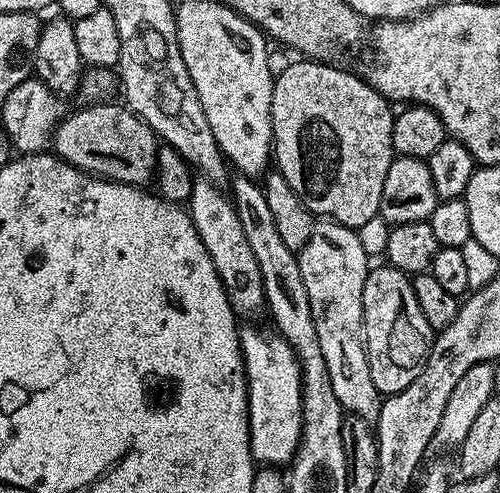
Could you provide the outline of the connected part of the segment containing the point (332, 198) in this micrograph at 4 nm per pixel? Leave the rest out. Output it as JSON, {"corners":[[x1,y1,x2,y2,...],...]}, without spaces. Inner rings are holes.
{"corners":[[299,58,288,63,287,69,279,76,274,77,273,102,271,103,271,138,273,141,273,160,277,165,277,170,289,182,289,186,301,198,304,208,315,218,326,218,336,220,341,226,358,230,369,222,369,218,379,215,381,206,381,190,385,190,385,174,389,174,391,161,396,154,393,150,393,122,396,113,391,112,392,105,386,96,382,96,375,88,372,88,362,75,346,72,343,68,334,68,336,65,331,62,320,62,310,58]]}

